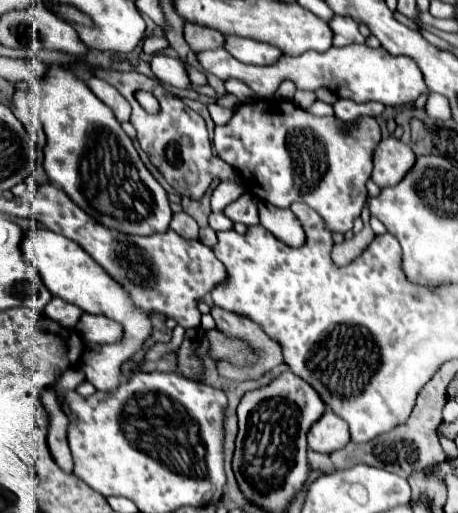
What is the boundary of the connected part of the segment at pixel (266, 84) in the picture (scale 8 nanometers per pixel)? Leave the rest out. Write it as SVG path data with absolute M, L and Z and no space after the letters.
M350 44L344 48L332 46L326 52L304 52L302 56L282 54L272 66L250 66L228 56L222 48L206 50L196 54L198 64L220 80L238 78L254 90L260 98L272 98L282 80L292 80L298 90L330 88L340 98L352 98L354 102L376 100L384 106L402 106L418 100L420 94L428 92L420 68L408 56L392 56L384 48L368 48L366 44Z

